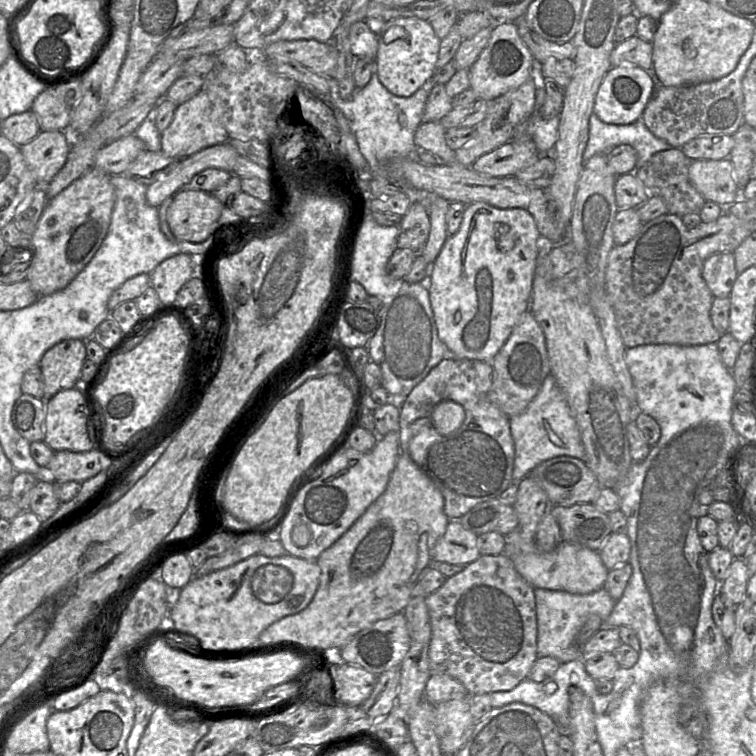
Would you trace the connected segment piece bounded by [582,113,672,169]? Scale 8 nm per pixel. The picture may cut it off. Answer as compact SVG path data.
M594 113L589 118L588 140L583 153L583 166L596 154L606 154L620 145L630 145L637 152L636 169L643 166L654 154L672 148L654 136L642 120L616 125L602 122Z

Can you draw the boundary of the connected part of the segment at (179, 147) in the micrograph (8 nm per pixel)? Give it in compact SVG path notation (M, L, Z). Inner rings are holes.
M200 90L177 106L171 123L161 133L161 151L174 159L183 159L204 148L227 141L228 133L223 125L220 105L214 104L209 95Z

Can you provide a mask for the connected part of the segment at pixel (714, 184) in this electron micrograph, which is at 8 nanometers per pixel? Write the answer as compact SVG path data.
M729 158L722 160L692 160L689 179L706 201L728 207L740 197L734 168Z

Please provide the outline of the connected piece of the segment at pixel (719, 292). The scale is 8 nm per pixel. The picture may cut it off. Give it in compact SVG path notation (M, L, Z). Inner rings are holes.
M715 253L708 257L703 264L702 276L714 297L729 297L738 276L734 253Z

